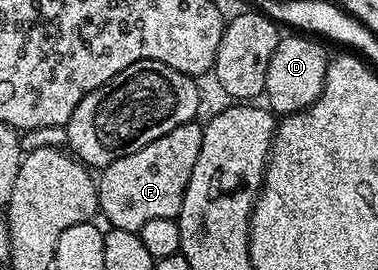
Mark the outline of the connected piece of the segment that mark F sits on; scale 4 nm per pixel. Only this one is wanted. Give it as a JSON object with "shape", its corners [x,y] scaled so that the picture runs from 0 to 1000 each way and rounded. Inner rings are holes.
{"shape":[[[524,448],[489,456],[455,478],[455,493],[434,493],[434,507],[413,507],[381,552],[360,552],[360,567],[267,622],[254,663],[267,807],[280,807],[291,841],[360,859],[381,819],[413,819],[413,804],[468,815],[519,581],[529,581],[534,474]]]}

